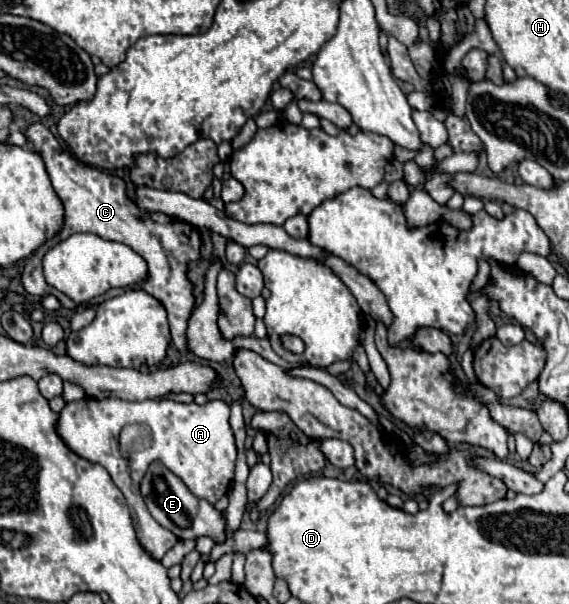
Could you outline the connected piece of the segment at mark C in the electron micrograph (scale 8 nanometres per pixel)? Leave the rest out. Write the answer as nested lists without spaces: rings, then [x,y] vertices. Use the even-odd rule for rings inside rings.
[[[35,123],[25,131],[25,135],[31,143],[35,143],[35,151],[41,153],[47,173],[51,177],[53,189],[59,195],[63,209],[65,209],[63,225],[61,225],[59,233],[55,237],[51,237],[49,241],[45,241],[25,263],[25,269],[21,275],[25,291],[31,295],[39,295],[39,297],[55,295],[65,309],[77,309],[77,305],[69,297],[61,295],[61,291],[57,291],[49,283],[45,283],[45,277],[41,271],[43,253],[49,247],[53,247],[53,243],[59,243],[73,233],[95,233],[101,239],[113,239],[113,241],[125,243],[147,261],[149,279],[145,283],[141,283],[139,288],[143,289],[145,293],[149,293],[151,297],[155,297],[165,307],[169,329],[171,329],[171,339],[179,351],[187,353],[185,331],[187,331],[187,323],[189,323],[191,309],[193,309],[193,287],[187,281],[185,273],[187,273],[187,263],[199,259],[199,247],[201,247],[199,231],[193,225],[183,223],[179,219],[171,219],[163,213],[141,211],[137,207],[137,203],[133,203],[127,197],[125,183],[121,177],[111,175],[97,167],[89,167],[89,165],[73,159],[73,155],[61,147],[57,137],[45,125]]]

